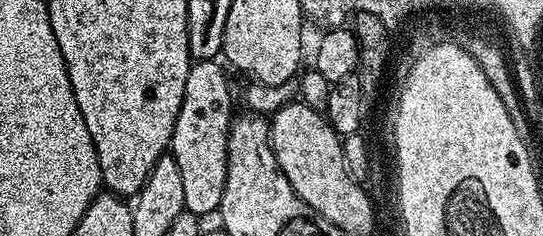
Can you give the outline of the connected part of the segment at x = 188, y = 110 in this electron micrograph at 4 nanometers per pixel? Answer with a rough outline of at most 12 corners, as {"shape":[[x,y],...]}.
{"shape":[[193,61],[170,153],[184,209],[219,210],[232,90]]}

